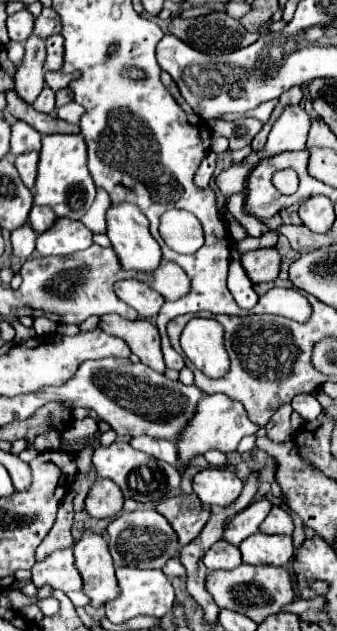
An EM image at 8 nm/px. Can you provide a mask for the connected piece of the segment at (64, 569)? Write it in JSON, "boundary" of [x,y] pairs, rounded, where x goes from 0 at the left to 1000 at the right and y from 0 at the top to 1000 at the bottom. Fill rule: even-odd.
{"boundary":[[[217,867],[163,873],[134,889],[104,892],[92,908],[92,921],[110,930],[151,927],[157,933],[181,933],[187,940],[246,933],[246,918],[234,918],[234,905],[217,895]]]}

